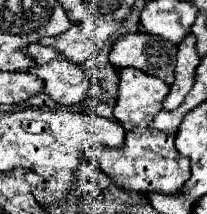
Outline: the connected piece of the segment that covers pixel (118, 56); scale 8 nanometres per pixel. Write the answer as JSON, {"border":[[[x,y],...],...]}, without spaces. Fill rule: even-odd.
{"border":[[[136,32],[126,34],[118,42],[114,42],[114,48],[110,52],[110,64],[114,68],[138,68],[150,76],[162,78],[168,86],[174,84],[174,60],[176,60],[176,46],[168,44],[166,40]]]}

